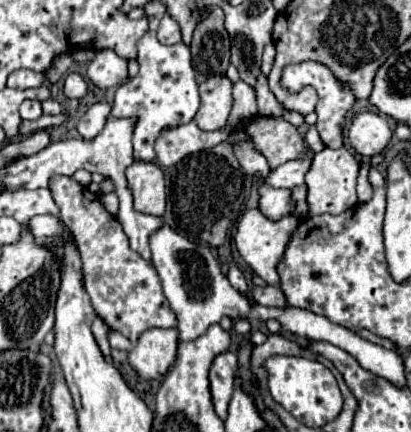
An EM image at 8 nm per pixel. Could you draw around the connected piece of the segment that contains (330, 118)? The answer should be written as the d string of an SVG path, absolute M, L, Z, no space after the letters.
M305 61L305 63L299 63L299 65L289 65L285 67L285 73L283 73L283 83L285 87L293 89L293 81L301 81L301 85L311 85L315 91L317 91L317 107L315 107L315 113L317 113L317 129L319 129L319 135L321 135L321 141L325 143L325 147L329 149L339 149L343 147L343 121L349 113L349 109L353 109L355 105L355 95L353 91L349 89L347 83L341 83L335 73L323 65L323 63L317 63L317 61Z

